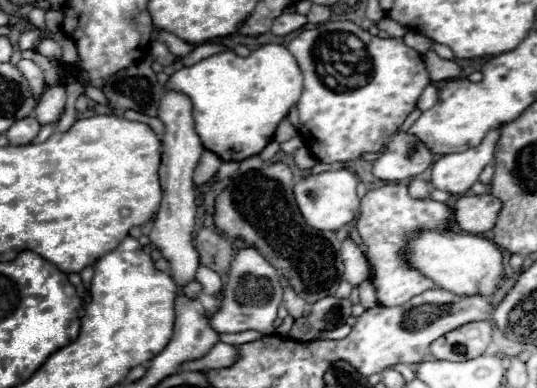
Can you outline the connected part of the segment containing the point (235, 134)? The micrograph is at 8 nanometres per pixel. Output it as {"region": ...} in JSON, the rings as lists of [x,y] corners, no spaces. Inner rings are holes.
{"region":[[[264,44],[248,58],[240,58],[232,50],[208,56],[194,66],[176,70],[166,90],[186,94],[192,102],[194,128],[206,150],[222,160],[240,162],[272,142],[276,126],[286,118],[302,92],[300,68],[288,48],[280,44]]]}

